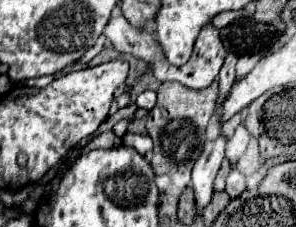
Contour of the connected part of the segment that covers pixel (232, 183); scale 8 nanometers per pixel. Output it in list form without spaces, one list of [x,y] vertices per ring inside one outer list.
[[[232,168],[230,174],[228,174],[228,178],[226,178],[226,192],[228,192],[228,196],[236,198],[244,190],[246,190],[246,186],[244,186],[244,174],[240,174],[236,168]]]

